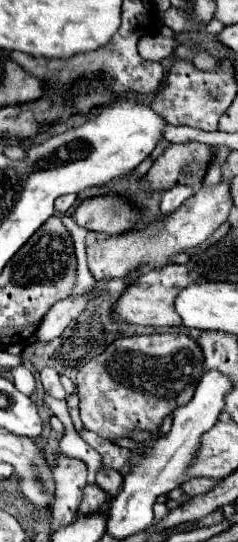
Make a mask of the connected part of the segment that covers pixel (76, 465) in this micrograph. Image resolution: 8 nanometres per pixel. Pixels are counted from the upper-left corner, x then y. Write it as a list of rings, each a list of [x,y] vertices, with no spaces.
[[[57,454],[57,466],[55,466],[55,502],[51,506],[51,518],[55,526],[67,526],[77,520],[77,508],[81,504],[85,478],[87,478],[87,466],[81,460],[67,458],[63,454]]]

